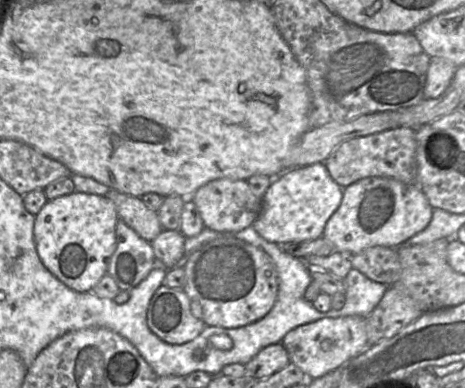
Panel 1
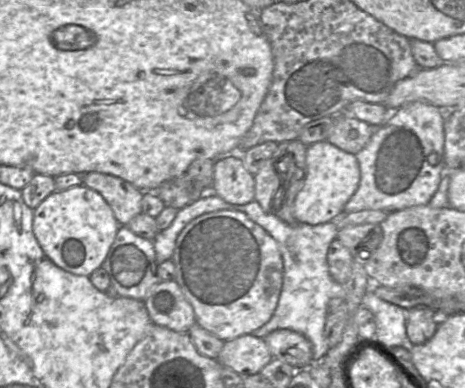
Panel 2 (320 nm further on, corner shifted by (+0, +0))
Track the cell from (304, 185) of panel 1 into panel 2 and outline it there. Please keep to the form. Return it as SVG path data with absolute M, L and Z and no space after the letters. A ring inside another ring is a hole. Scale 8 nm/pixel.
M327 140L308 146L302 188L293 205L295 222L319 225L332 221L342 213L344 206L357 190L359 182L360 169L356 155L337 148Z

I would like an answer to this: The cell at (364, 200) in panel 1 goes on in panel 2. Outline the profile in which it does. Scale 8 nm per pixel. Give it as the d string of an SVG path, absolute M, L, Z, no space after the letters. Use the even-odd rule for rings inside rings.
M423 101L411 102L391 112L387 121L376 127L369 143L356 154L360 182L342 214L364 210L383 210L389 214L428 204L445 168L444 120L441 108Z

